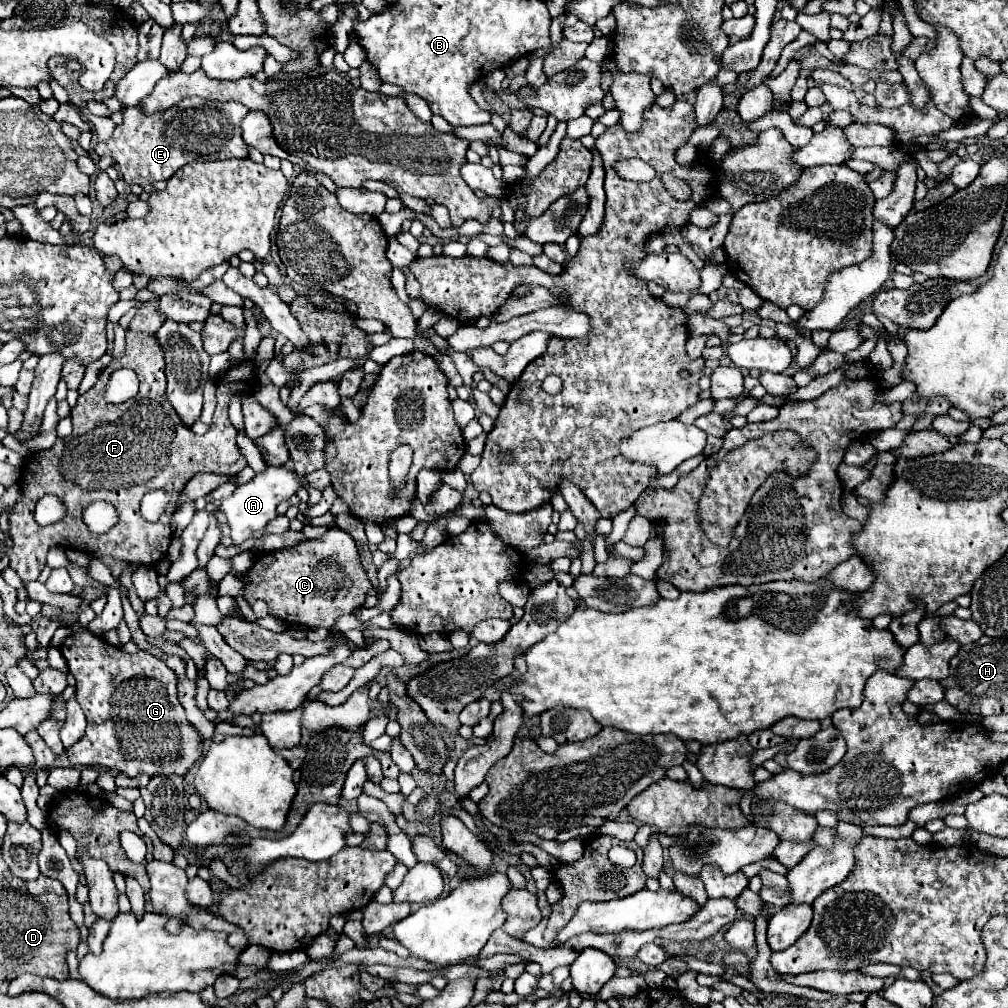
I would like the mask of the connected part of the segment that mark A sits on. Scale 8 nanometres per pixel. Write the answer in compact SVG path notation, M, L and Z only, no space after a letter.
M282 465L282 467L266 467L262 473L256 473L248 483L238 485L234 495L224 499L222 507L220 507L226 513L234 545L246 541L248 537L252 537L252 533L264 529L268 525L268 521L278 515L278 511L276 511L278 503L284 501L284 499L290 499L292 495L296 495L296 491L300 487L304 487L304 485L310 485L310 487L314 487L318 491L324 491L330 485L330 475L324 469L316 469L314 473L304 475L304 481L300 481L296 471Z

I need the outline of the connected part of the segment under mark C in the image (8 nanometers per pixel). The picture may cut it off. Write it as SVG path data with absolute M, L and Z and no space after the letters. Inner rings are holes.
M330 527L322 537L302 541L272 553L256 555L252 569L234 573L244 585L244 599L252 607L258 599L268 605L268 613L288 625L332 627L340 615L362 607L372 587L368 575L358 559L354 539L338 527ZM314 619L314 627L308 623Z

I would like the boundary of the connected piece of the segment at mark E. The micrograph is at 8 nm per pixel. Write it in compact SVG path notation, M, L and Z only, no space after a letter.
M188 97L154 115L144 115L138 107L128 107L124 123L114 129L114 135L106 143L96 145L96 153L110 155L128 185L166 181L190 161L248 159L248 145L242 139L240 127L248 111L242 103L218 103L200 97Z

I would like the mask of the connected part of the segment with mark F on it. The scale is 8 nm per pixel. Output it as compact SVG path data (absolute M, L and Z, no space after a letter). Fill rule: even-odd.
M126 329L126 349L122 355L114 357L110 367L100 375L98 383L84 395L78 397L78 403L72 407L72 423L74 431L70 437L56 439L50 449L36 451L24 457L20 469L20 499L14 505L8 521L10 521L10 537L14 541L10 567L18 573L18 577L28 583L38 579L46 551L50 545L62 545L66 549L76 549L88 553L90 557L122 557L124 561L136 565L156 565L166 557L166 549L172 539L170 517L174 513L174 503L164 509L162 517L152 523L140 515L140 501L148 491L162 489L172 499L178 499L184 485L196 473L224 473L234 475L240 473L248 463L236 445L236 429L228 419L228 403L232 395L248 395L256 387L254 369L256 363L244 361L238 367L232 367L218 383L218 405L214 411L214 421L210 431L202 437L194 435L186 425L182 425L180 417L168 403L166 391L167 379L164 375L164 353L160 349L156 335L134 333ZM126 367L132 369L140 379L140 391L134 399L128 399L120 405L106 403L106 379L112 371ZM44 493L56 495L64 507L66 515L54 525L40 527L34 521L34 507ZM94 499L108 499L120 513L120 523L112 527L108 533L96 535L88 531L82 521L82 509L90 505Z

